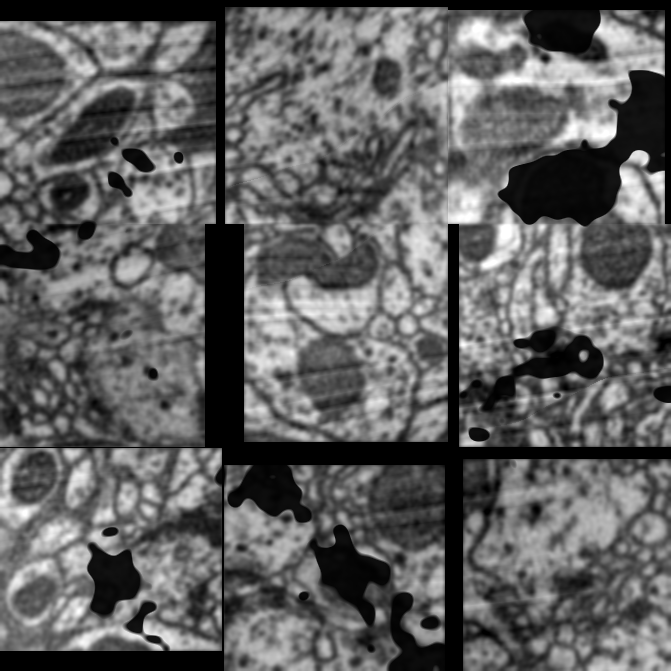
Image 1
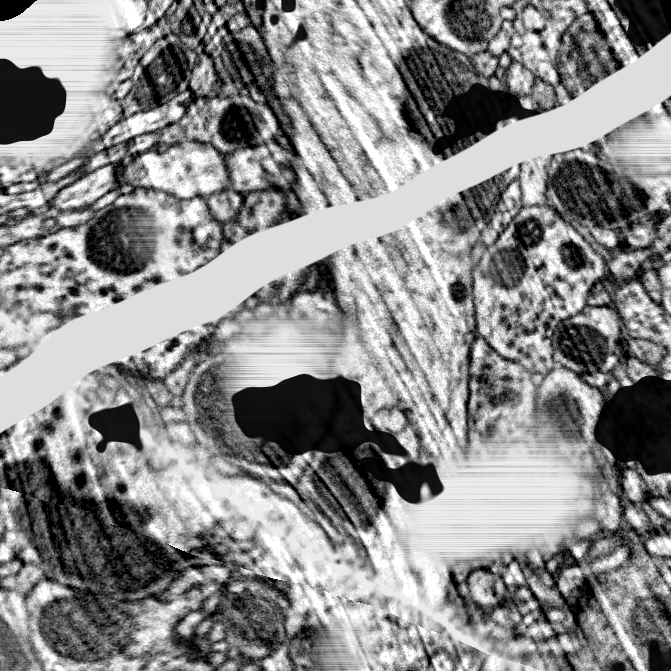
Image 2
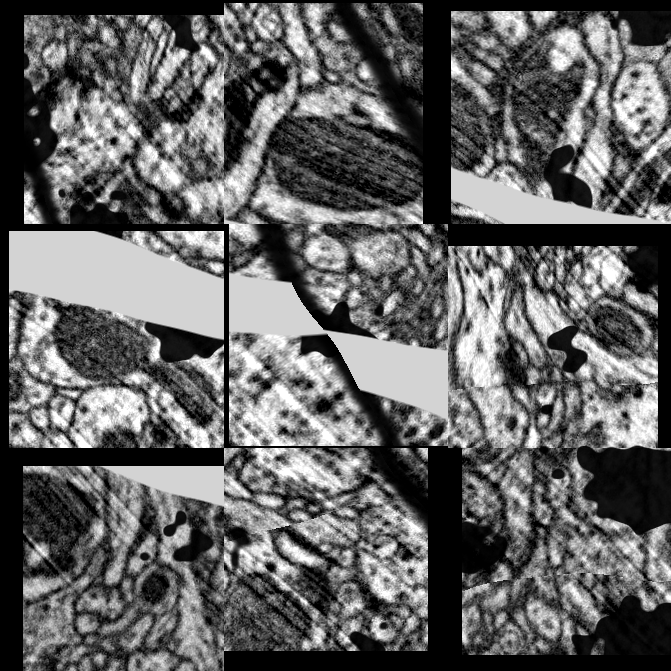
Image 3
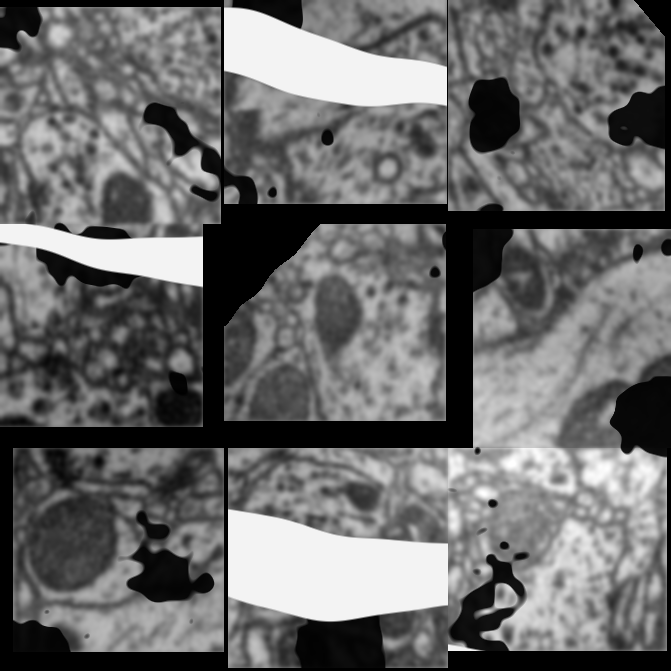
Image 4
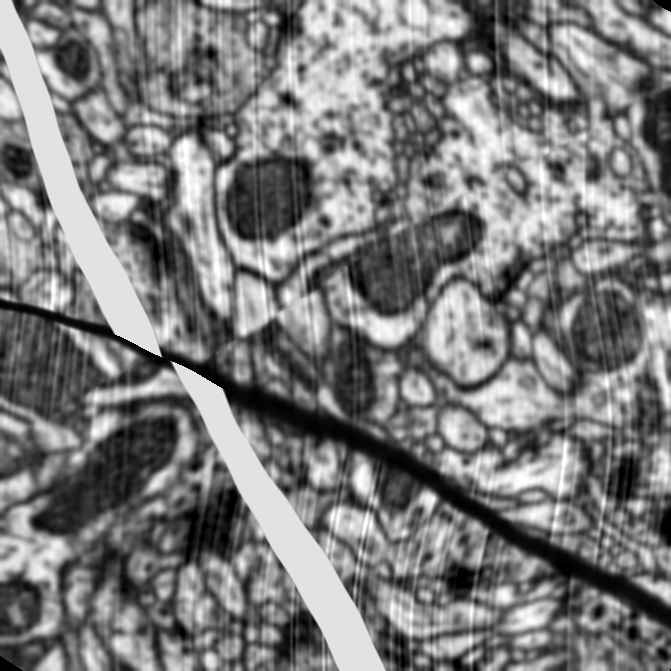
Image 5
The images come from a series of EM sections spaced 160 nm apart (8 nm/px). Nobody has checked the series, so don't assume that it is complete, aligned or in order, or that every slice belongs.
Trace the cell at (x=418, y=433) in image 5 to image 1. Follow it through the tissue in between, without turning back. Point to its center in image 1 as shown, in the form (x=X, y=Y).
(x=441, y=324)

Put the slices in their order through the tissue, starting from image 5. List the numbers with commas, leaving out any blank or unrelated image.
5, 3, 1, 4, 2

